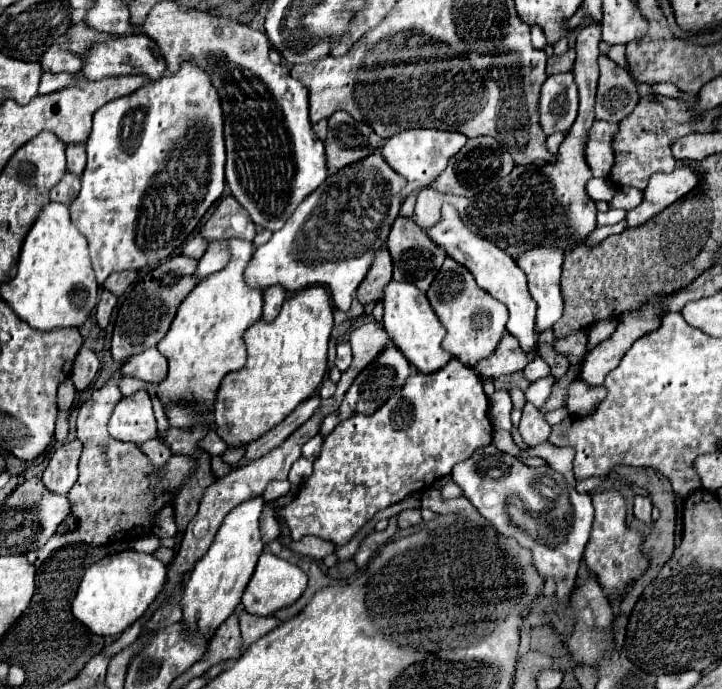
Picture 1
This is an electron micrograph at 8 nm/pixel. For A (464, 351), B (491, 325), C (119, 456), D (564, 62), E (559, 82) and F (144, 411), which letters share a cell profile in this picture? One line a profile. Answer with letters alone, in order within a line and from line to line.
A B
C
D
E
F

